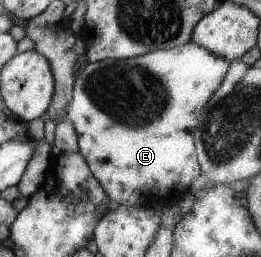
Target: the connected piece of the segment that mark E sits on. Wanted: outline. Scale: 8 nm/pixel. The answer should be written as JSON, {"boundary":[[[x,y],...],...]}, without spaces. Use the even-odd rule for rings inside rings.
{"boundary":[[[186,42],[177,48],[165,50],[154,50],[145,54],[126,59],[112,60],[106,58],[88,64],[73,79],[73,97],[69,101],[69,119],[72,122],[74,131],[77,135],[77,152],[85,158],[86,165],[90,168],[90,173],[99,181],[101,188],[106,192],[112,204],[120,206],[137,206],[142,203],[150,203],[154,193],[162,193],[159,199],[164,200],[175,196],[178,198],[184,191],[188,191],[188,183],[200,175],[197,162],[197,151],[195,149],[194,129],[199,123],[199,114],[208,103],[210,96],[225,79],[225,73],[229,69],[229,63],[223,57],[210,53],[205,47],[196,45],[194,42]]]}

